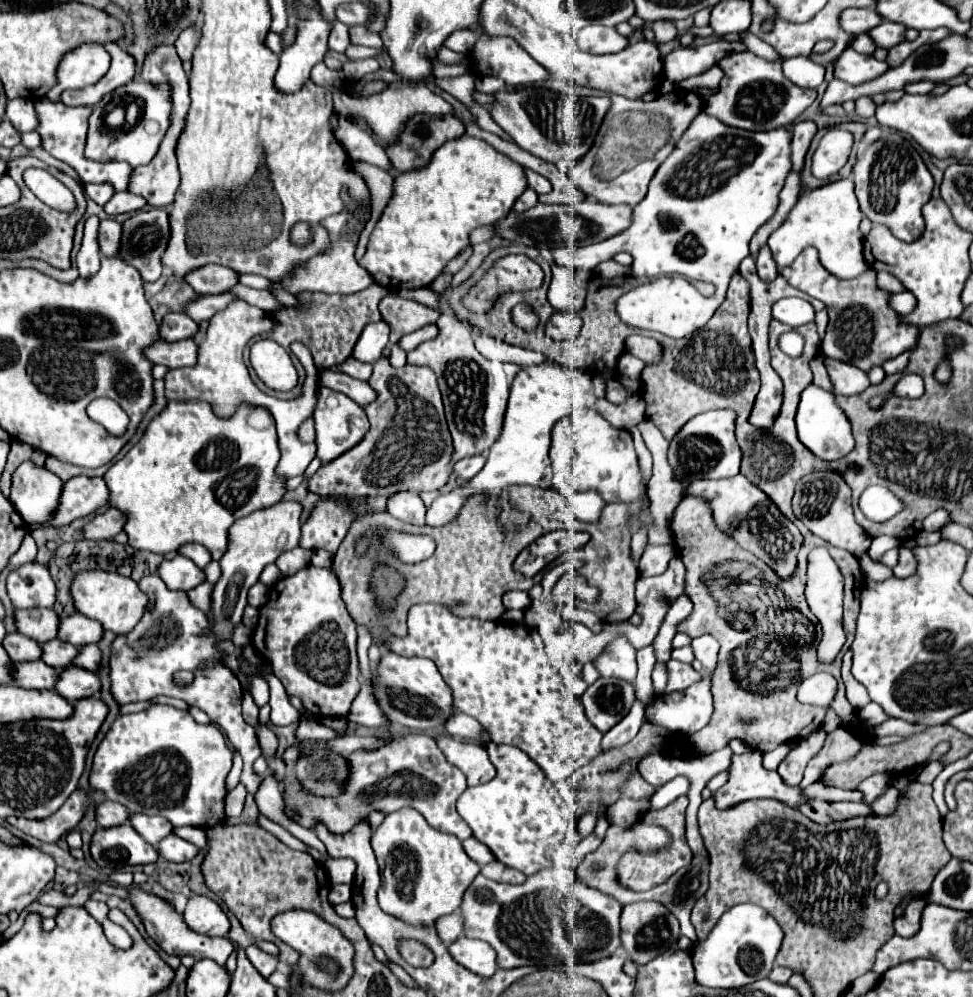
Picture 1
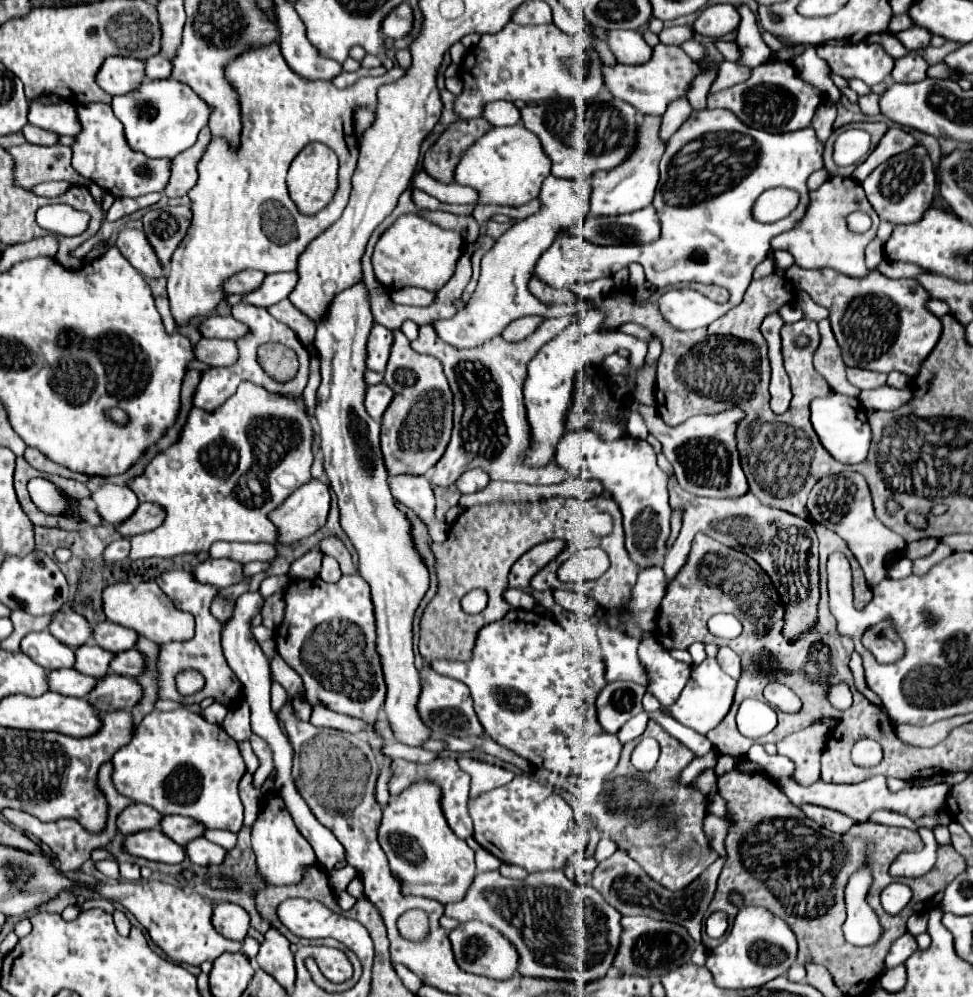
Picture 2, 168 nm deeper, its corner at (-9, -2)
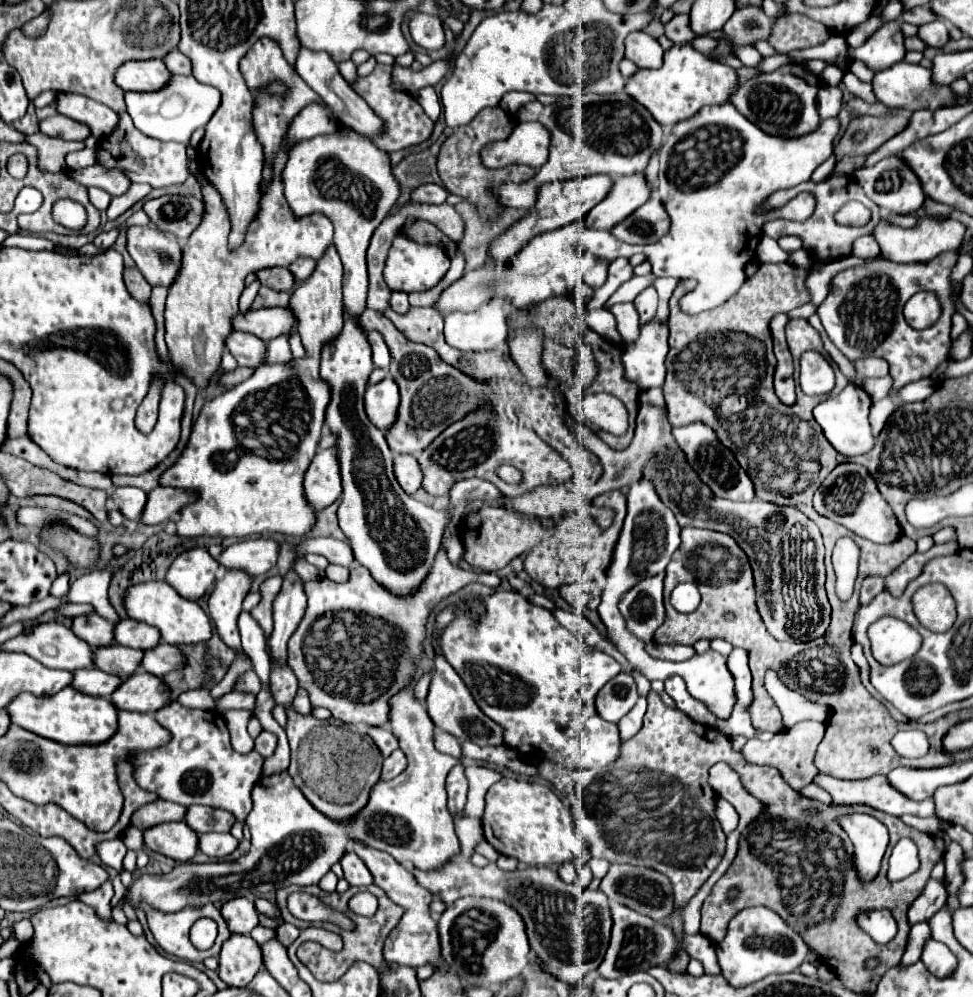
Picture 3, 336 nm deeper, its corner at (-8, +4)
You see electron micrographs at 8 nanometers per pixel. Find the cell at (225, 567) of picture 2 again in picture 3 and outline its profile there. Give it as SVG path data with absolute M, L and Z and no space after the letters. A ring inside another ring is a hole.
M245 539L227 547L221 555L221 565L229 569L245 569L249 575L267 573L275 567L281 545L275 539Z

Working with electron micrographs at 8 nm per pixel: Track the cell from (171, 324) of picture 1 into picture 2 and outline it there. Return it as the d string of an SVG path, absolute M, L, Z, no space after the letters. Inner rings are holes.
M206 317L198 327L202 337L216 337L216 339L238 339L248 333L248 327L234 317Z

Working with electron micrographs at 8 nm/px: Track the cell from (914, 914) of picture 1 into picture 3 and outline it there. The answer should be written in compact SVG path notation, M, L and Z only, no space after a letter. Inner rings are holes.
M933 939L925 945L921 961L939 979L949 977L957 969L957 957L947 949L947 945L933 941Z

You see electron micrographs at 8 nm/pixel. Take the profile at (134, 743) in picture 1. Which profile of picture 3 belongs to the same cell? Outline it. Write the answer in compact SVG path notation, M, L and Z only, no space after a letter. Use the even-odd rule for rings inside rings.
M173 701L169 707L157 711L155 719L171 731L173 739L163 747L141 751L131 759L131 763L137 767L137 783L147 791L157 793L165 801L185 807L207 805L215 809L227 809L239 821L245 821L253 805L253 785L257 785L263 775L263 757L255 749L245 755L237 753L231 747L225 719L217 711L187 709Z

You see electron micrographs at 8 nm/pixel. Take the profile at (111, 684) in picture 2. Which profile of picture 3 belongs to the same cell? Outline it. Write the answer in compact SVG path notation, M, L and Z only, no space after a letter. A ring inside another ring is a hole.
M139 669L111 695L111 701L117 705L117 709L123 711L155 713L157 709L169 705L173 699L169 687L161 677Z

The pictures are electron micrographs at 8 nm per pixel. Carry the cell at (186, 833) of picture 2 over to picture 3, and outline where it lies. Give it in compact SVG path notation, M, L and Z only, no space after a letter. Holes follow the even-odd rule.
M193 805L187 809L185 821L197 833L209 833L209 831L225 833L233 827L235 817L233 813L225 813L223 809L209 809L203 805Z

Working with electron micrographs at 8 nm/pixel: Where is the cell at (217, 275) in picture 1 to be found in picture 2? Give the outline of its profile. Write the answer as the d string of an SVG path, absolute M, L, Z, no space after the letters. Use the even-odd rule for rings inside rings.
M238 271L238 275L232 275L230 281L226 281L226 295L234 295L234 293L248 293L254 291L256 287L260 287L264 279L262 271Z

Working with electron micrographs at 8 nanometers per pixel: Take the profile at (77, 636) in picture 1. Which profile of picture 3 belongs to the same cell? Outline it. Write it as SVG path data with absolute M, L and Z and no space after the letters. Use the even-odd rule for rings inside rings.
M123 619L115 625L115 641L125 647L133 649L153 649L161 641L161 633L157 633L157 627L145 625L141 621Z

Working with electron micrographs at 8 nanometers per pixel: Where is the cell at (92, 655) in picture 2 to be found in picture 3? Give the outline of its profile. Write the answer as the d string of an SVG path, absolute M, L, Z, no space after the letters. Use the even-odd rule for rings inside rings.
M109 645L109 647L99 647L95 649L97 657L95 657L95 665L111 675L117 675L121 679L131 677L133 673L137 673L137 669L141 667L141 657L143 651L137 649L129 649L123 645Z

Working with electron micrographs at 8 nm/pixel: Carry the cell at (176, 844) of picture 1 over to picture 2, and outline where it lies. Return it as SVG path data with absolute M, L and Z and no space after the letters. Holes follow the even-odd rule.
M204 837L190 841L184 849L186 849L186 857L196 865L218 865L218 863L222 863L222 859L226 855L226 851L220 845L214 845L210 841L206 841Z

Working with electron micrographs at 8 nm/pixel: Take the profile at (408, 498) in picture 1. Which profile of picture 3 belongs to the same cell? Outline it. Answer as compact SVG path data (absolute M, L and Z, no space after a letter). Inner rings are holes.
M397 455L393 461L393 469L395 469L395 477L399 481L399 485L403 487L405 493L415 493L421 487L423 481L423 473L419 469L419 463L413 455Z

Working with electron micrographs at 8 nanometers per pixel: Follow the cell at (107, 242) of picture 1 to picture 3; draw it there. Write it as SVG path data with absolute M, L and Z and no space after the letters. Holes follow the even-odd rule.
M129 227L127 251L145 281L169 287L181 269L181 245L155 227Z

